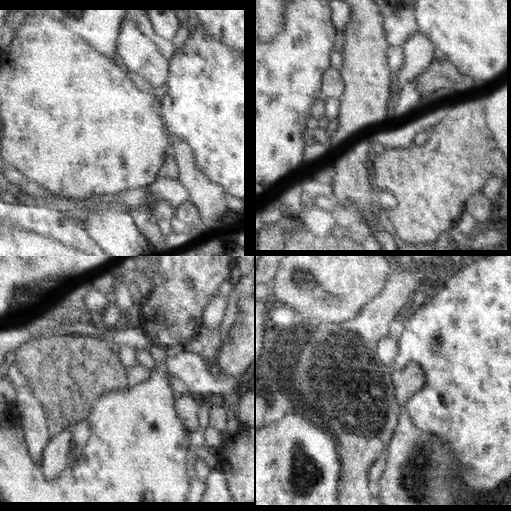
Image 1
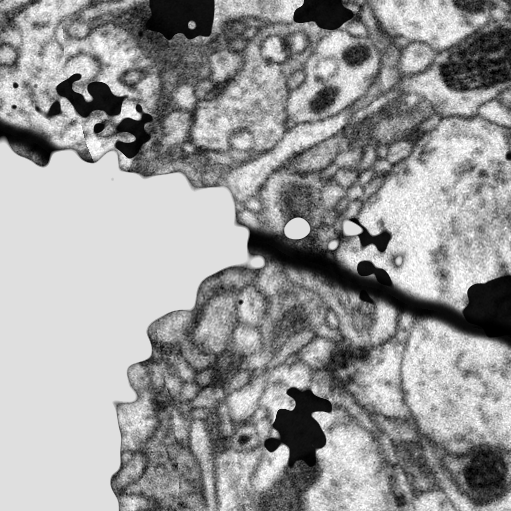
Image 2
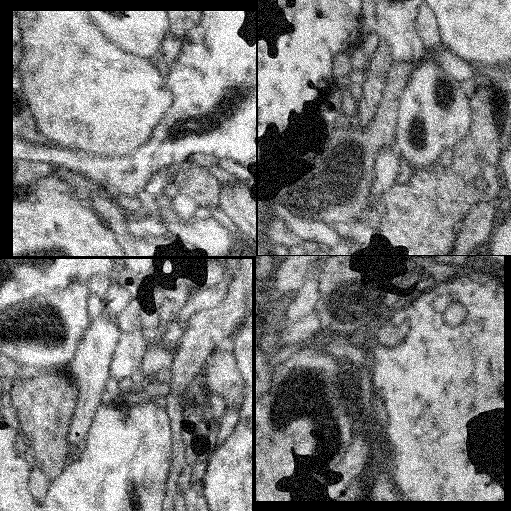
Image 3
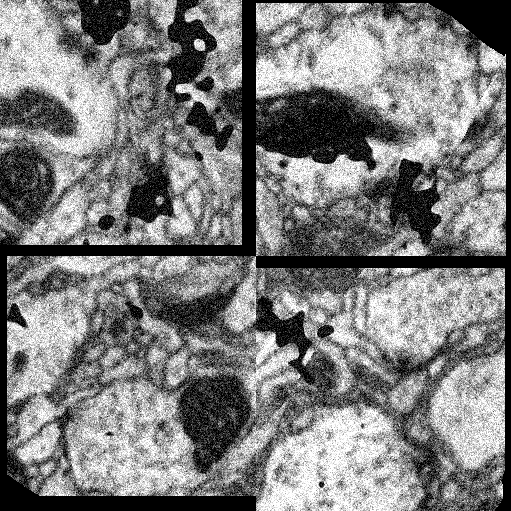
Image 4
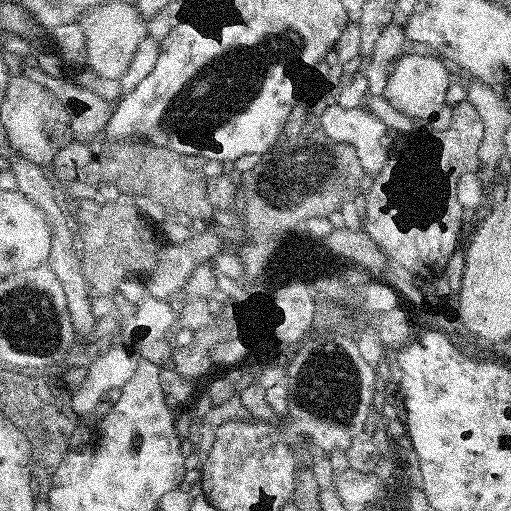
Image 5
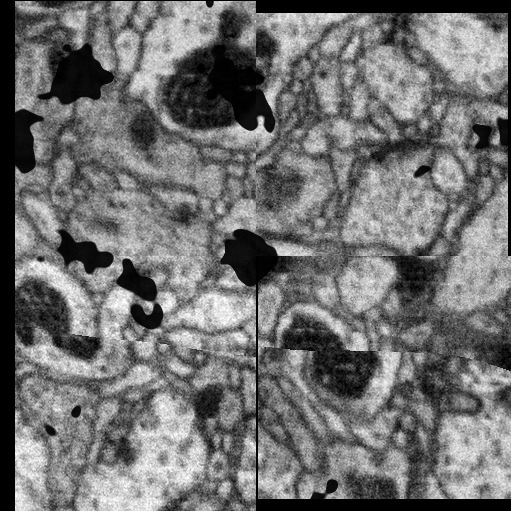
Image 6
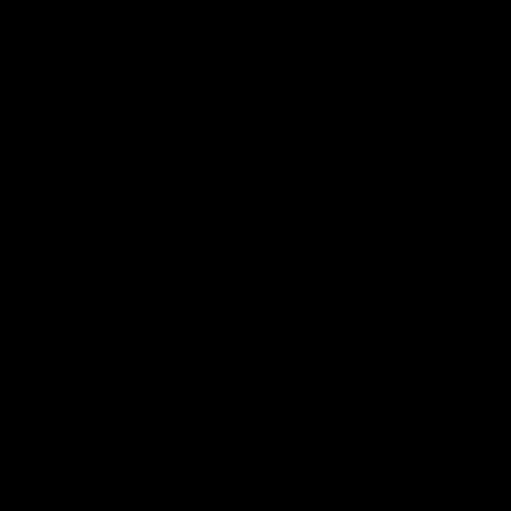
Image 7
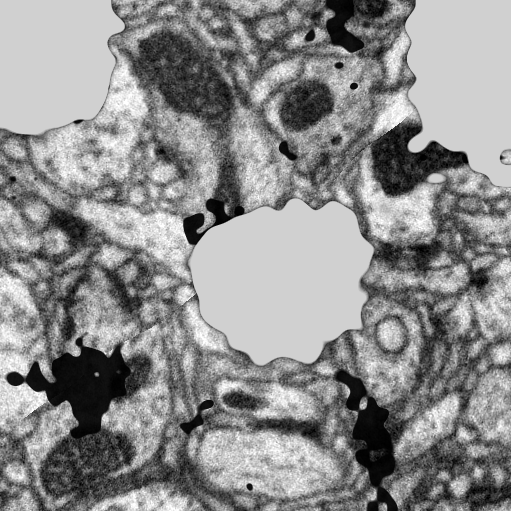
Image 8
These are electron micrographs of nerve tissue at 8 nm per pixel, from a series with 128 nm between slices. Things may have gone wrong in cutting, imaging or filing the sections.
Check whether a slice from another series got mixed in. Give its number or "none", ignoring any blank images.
none

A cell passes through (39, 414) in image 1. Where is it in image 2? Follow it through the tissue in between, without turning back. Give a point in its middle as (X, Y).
(124, 503)

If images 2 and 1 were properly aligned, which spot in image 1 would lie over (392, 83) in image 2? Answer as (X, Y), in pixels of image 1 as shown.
(406, 76)

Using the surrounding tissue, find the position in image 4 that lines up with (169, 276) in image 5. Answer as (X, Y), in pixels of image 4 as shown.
(163, 221)

